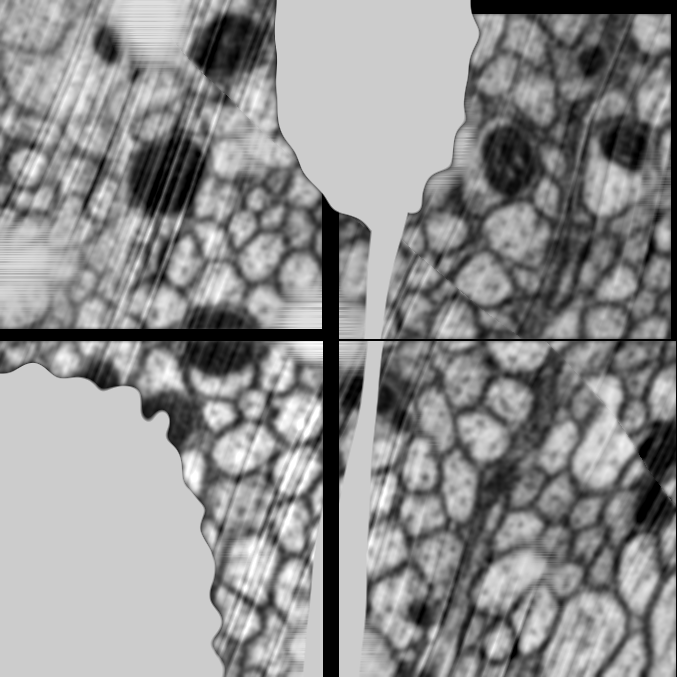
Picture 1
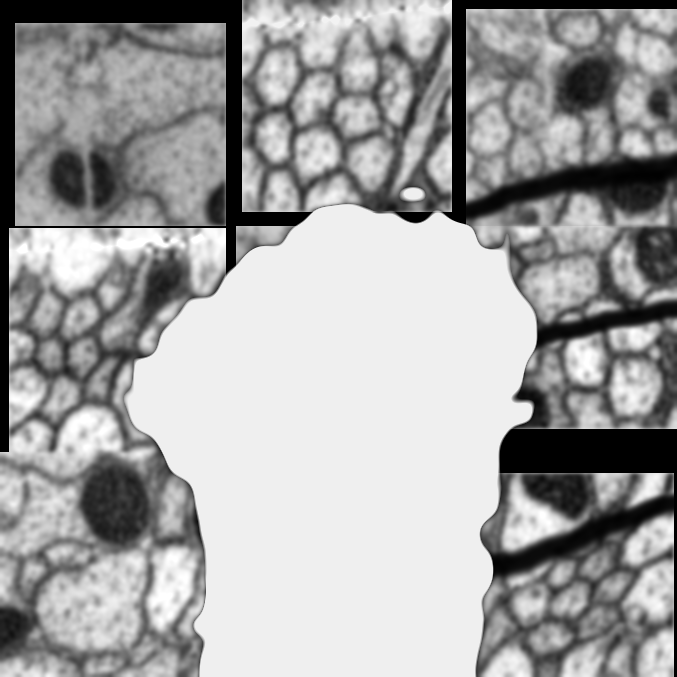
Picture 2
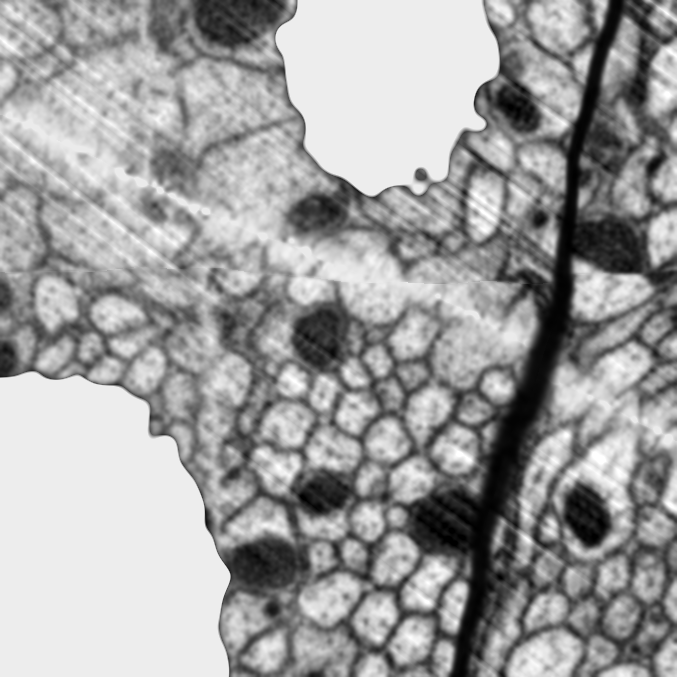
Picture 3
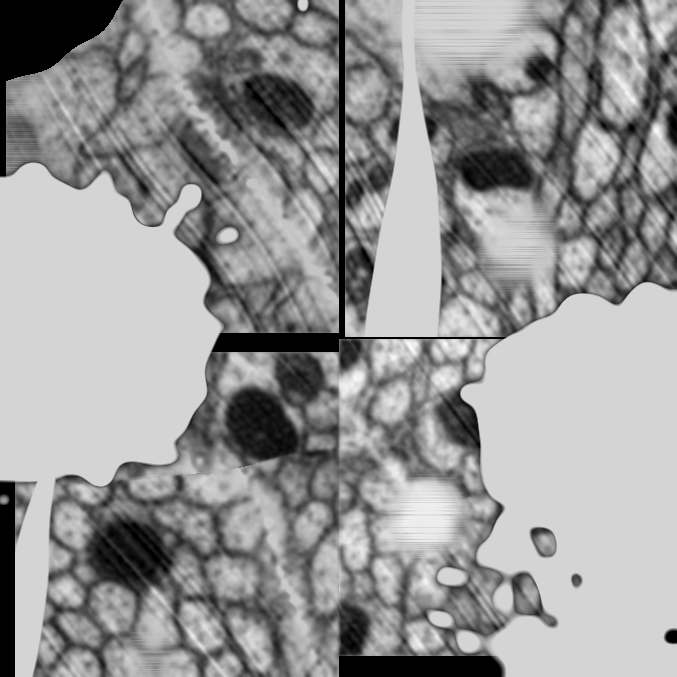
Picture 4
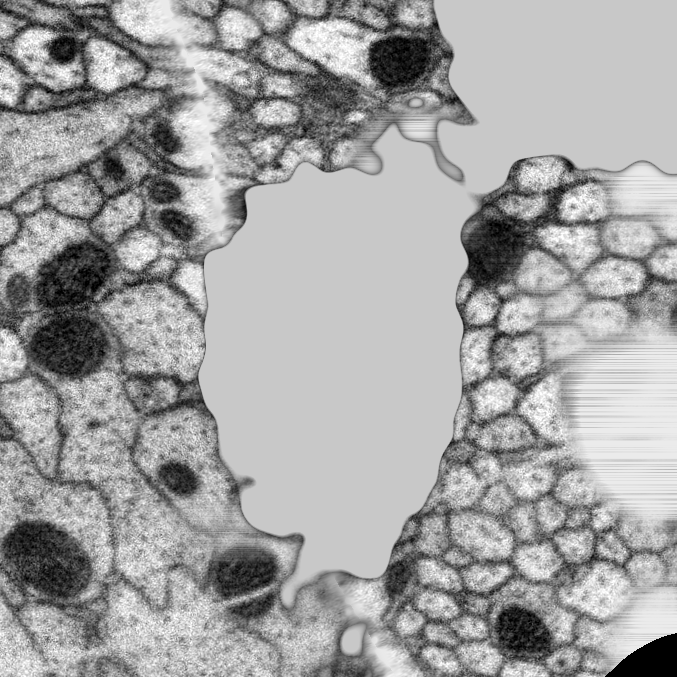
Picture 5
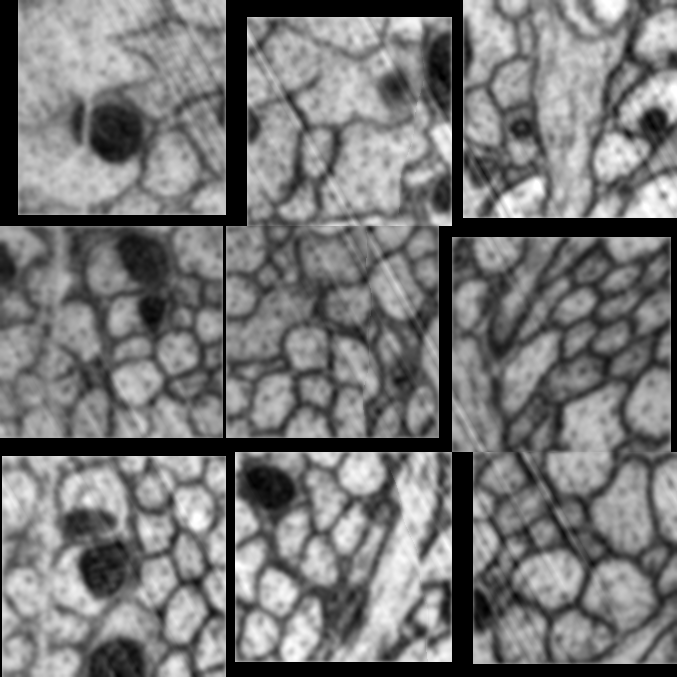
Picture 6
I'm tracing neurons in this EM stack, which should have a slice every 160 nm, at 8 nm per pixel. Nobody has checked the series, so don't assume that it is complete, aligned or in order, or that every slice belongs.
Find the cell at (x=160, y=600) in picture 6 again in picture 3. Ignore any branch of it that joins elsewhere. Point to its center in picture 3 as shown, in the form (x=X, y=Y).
(x=328, y=601)

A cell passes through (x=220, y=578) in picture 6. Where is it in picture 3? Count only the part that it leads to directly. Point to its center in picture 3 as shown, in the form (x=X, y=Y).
(x=420, y=595)

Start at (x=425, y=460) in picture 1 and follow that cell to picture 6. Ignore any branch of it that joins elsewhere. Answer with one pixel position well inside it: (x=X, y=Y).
(x=279, y=590)

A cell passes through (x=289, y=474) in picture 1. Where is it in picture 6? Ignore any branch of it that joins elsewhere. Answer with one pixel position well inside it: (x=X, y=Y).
(x=185, y=617)

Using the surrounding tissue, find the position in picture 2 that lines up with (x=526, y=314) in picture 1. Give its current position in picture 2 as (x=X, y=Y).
(x=675, y=349)

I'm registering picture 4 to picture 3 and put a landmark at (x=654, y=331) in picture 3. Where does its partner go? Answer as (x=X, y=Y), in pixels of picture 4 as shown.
(x=569, y=235)

